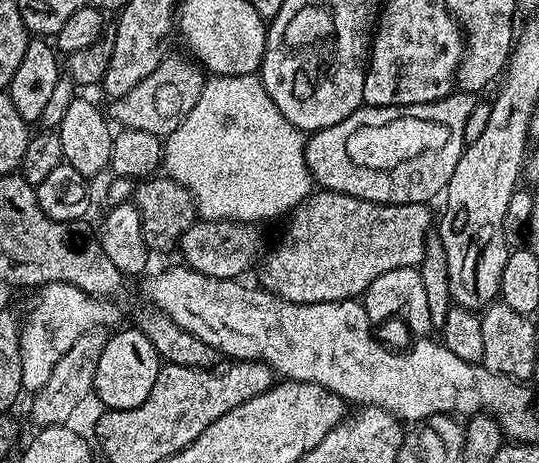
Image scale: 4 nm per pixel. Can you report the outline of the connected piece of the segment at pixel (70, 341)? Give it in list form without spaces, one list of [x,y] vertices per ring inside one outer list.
[[[47,283],[37,292],[38,300],[30,311],[30,316],[21,324],[20,337],[20,377],[23,392],[33,393],[44,389],[56,361],[88,333],[88,329],[113,328],[118,319],[118,307],[110,299],[97,299],[94,295],[76,289],[76,285],[67,283]]]

